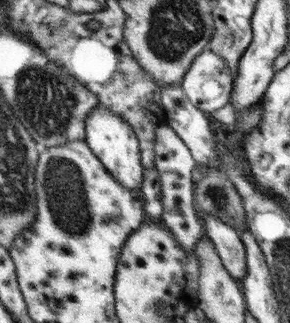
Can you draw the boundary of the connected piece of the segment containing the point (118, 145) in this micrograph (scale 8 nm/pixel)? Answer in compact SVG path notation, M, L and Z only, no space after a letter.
M98 105L87 119L85 142L105 164L105 167L123 185L129 187L142 187L142 165L140 165L140 140L137 132L133 130L128 122L110 108Z

